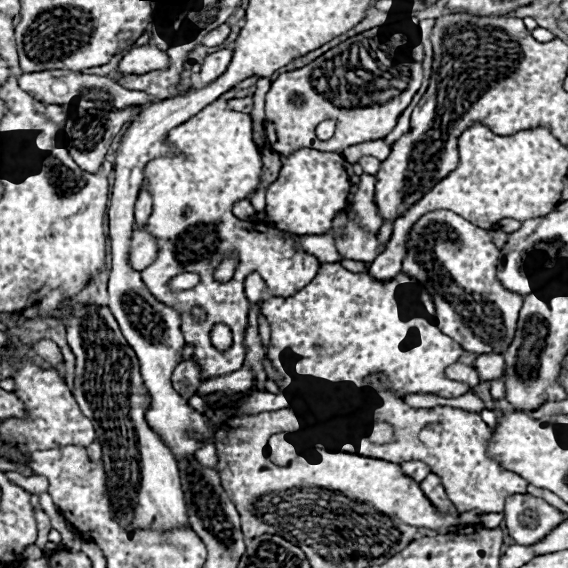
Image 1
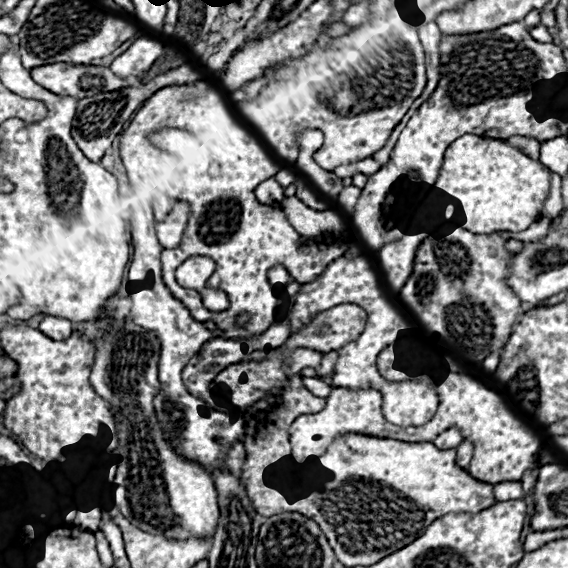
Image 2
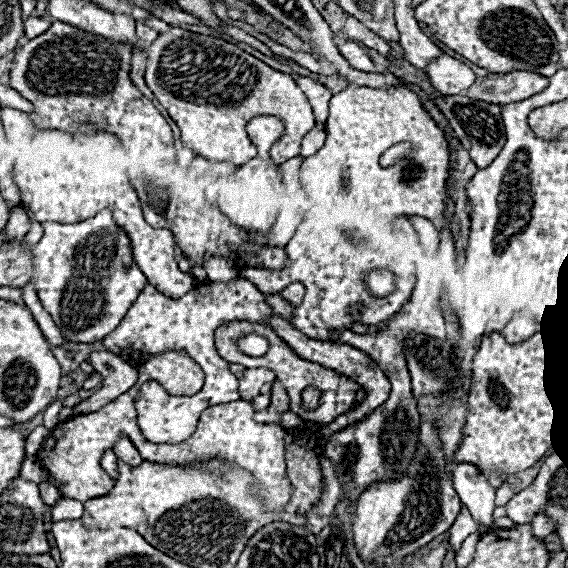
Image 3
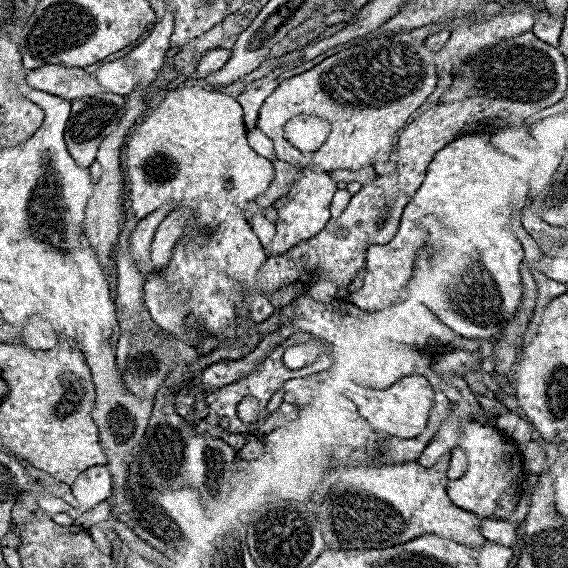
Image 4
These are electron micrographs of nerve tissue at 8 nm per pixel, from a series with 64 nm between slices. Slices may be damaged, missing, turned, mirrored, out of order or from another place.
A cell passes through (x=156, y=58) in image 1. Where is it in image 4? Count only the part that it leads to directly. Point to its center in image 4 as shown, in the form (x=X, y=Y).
(x=116, y=78)

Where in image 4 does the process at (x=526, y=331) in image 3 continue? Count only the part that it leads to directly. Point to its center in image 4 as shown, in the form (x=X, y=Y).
(x=38, y=335)

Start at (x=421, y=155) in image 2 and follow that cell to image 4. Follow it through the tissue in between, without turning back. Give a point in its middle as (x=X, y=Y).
(x=498, y=90)

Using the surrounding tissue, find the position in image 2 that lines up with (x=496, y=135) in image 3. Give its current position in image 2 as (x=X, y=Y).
(x=83, y=126)

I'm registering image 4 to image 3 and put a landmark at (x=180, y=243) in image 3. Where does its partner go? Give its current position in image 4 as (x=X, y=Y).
(x=361, y=257)

